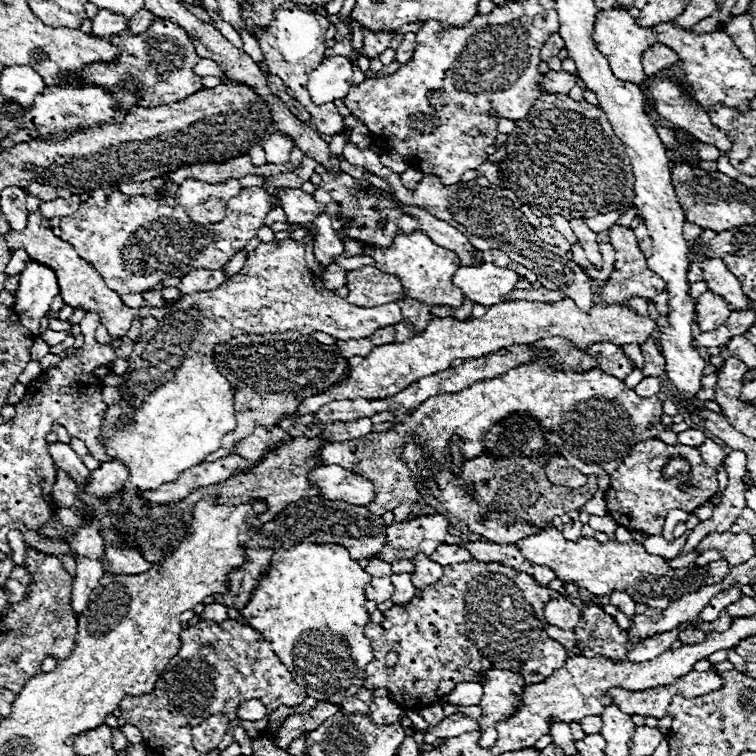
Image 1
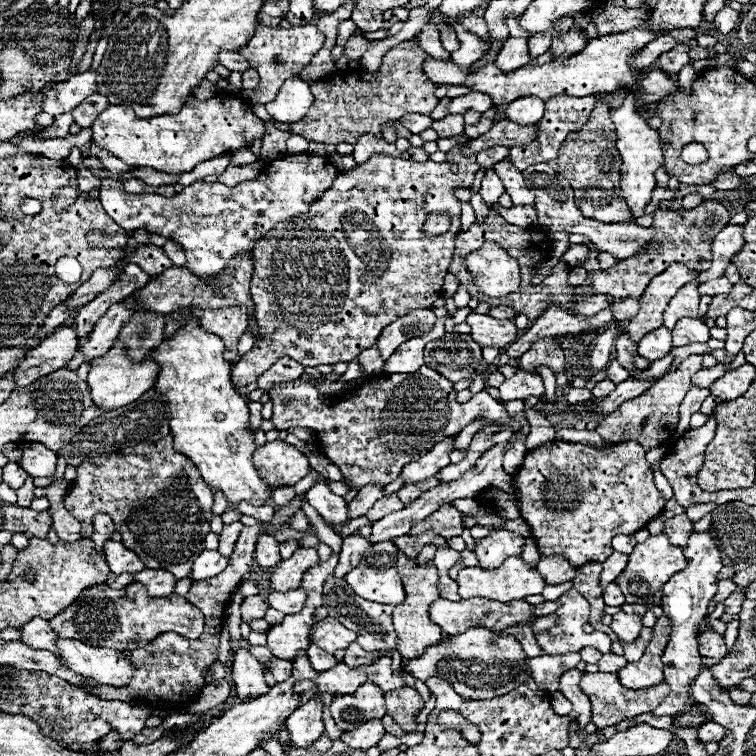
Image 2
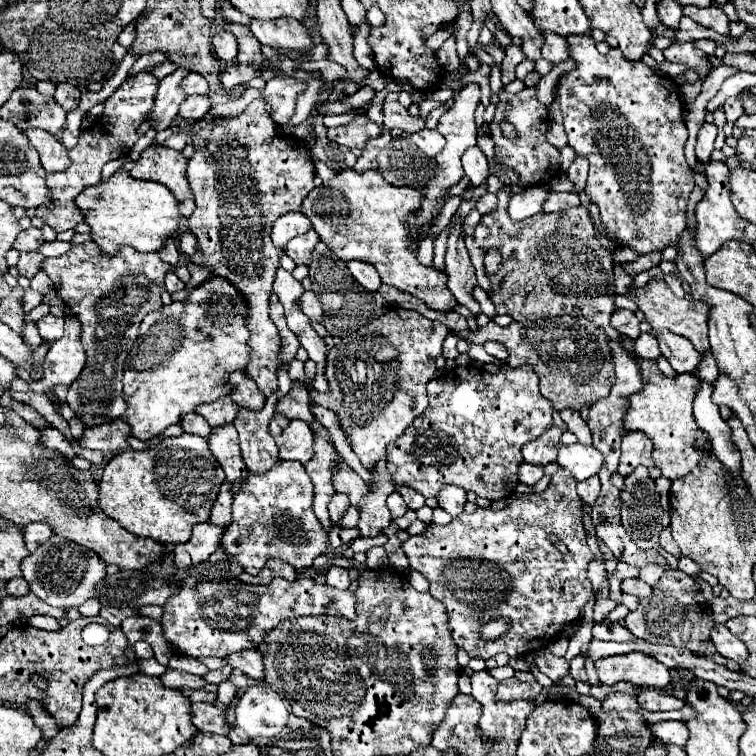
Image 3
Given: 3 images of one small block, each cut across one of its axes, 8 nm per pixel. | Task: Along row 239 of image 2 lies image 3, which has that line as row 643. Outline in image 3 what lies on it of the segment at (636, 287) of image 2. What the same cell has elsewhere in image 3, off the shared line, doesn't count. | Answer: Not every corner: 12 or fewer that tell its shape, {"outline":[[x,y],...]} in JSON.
{"outline":[[666,570],[626,628],[728,670],[700,582]]}

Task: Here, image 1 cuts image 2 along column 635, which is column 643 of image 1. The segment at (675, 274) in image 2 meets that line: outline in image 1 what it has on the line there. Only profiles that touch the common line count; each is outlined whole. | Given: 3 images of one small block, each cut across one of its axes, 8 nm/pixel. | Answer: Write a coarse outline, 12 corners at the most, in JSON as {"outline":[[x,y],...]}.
{"outline":[[500,302],[436,318],[406,342],[348,358],[348,374],[294,414],[382,400],[454,358],[566,338],[642,344],[658,330],[628,306]]}

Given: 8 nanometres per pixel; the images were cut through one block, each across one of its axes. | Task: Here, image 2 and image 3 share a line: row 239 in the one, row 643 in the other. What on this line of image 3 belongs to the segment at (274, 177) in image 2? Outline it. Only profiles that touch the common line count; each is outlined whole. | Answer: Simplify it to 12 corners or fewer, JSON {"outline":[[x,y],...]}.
{"outline":[[312,578],[200,582],[164,604],[178,654],[256,650],[282,620],[356,618]]}

